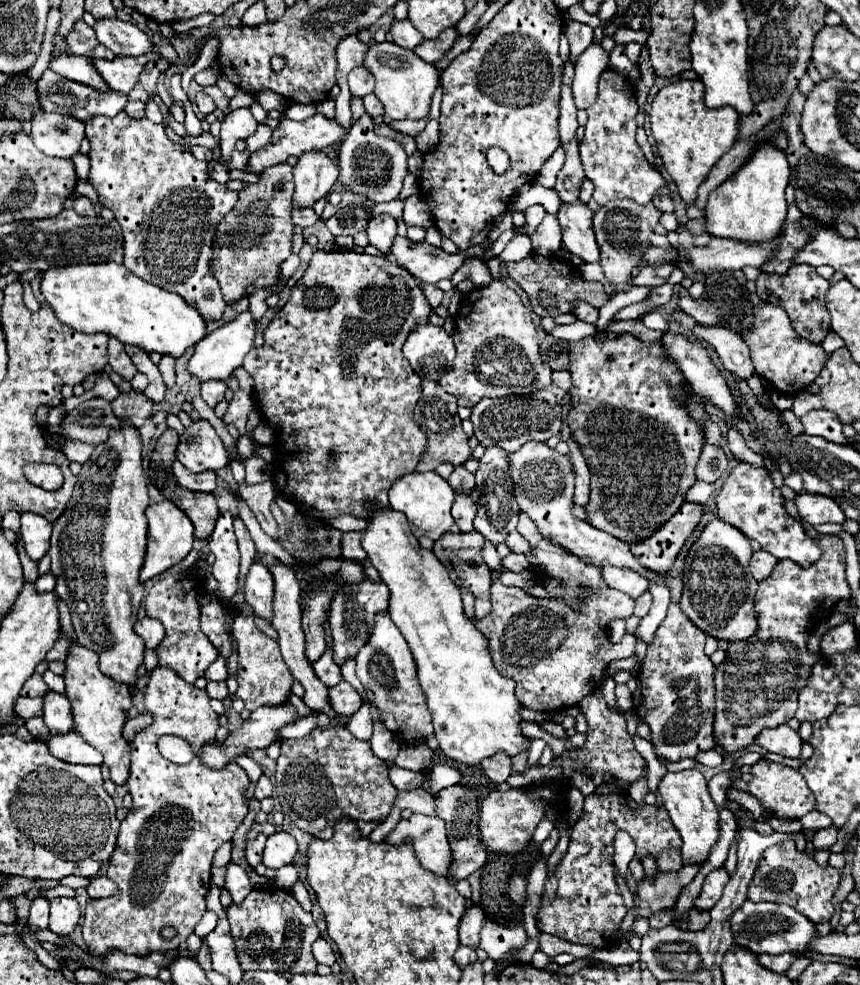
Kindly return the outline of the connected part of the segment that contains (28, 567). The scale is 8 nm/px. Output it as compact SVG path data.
M20 534L18 535L18 541L15 546L23 567L24 584L34 583L39 577L37 562L33 562L26 554Z

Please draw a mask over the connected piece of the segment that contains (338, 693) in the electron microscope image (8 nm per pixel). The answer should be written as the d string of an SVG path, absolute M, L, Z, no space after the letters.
M343 681L329 689L329 705L337 715L353 715L361 707L361 695Z

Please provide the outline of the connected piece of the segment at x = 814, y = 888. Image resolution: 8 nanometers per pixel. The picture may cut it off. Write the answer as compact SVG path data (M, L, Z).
M785 841L781 845L773 845L763 851L757 871L749 885L749 899L785 903L803 913L805 917L809 917L813 923L823 923L829 921L833 915L831 897L839 885L839 875L841 875L839 869L819 867L815 859L807 857L803 851L797 851L793 841Z

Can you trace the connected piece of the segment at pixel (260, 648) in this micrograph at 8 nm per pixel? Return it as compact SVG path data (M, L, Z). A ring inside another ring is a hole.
M243 603L233 619L233 637L237 639L237 651L239 651L239 687L237 697L245 701L245 707L249 711L255 711L261 705L277 705L287 701L287 693L293 685L293 675L289 667L285 667L285 661L281 659L279 645L267 637L257 625L253 609Z

